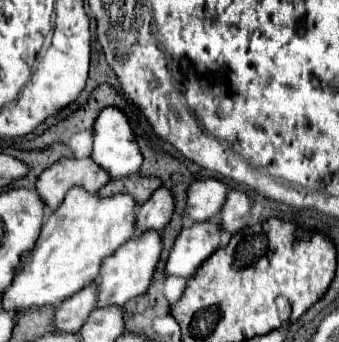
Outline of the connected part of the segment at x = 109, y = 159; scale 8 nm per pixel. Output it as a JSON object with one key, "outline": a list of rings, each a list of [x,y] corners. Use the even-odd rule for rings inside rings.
{"outline":[[[107,107],[103,109],[93,125],[93,149],[91,149],[91,159],[111,177],[111,179],[121,179],[121,177],[129,177],[135,175],[141,167],[141,153],[137,143],[133,141],[133,131],[131,125],[125,117],[123,111],[115,109],[115,107]]]}

